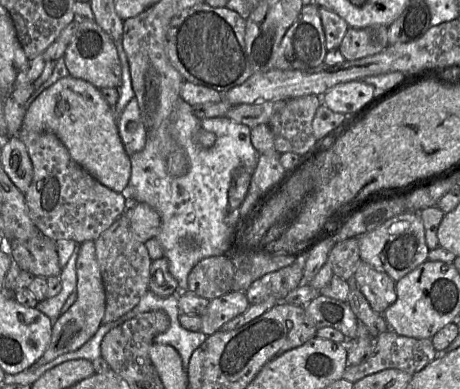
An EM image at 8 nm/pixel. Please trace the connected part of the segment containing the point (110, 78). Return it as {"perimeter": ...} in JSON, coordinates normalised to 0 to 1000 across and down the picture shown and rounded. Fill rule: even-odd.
{"perimeter":[[[183,49],[148,113],[137,144],[152,195],[185,206],[213,229],[257,226],[265,211],[265,172],[248,103],[204,54]]]}

